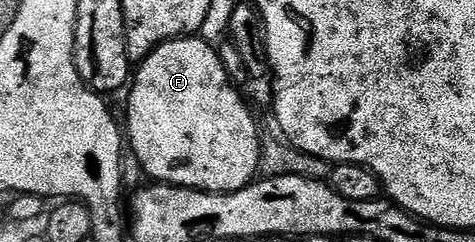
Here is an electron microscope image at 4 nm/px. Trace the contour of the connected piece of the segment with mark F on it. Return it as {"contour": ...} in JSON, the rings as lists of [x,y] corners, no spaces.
{"contour":[[[202,36],[173,38],[170,42],[157,46],[137,67],[129,90],[130,103],[126,106],[124,130],[128,135],[129,149],[136,156],[136,160],[140,160],[142,173],[147,179],[168,186],[187,186],[190,190],[207,190],[209,194],[227,194],[228,192],[236,192],[240,188],[249,186],[251,182],[259,177],[262,164],[262,139],[260,137],[260,129],[258,130],[257,124],[254,123],[254,114],[246,107],[245,100],[238,95],[239,87],[230,81],[228,72],[224,72],[224,64],[220,60],[217,49],[213,45],[210,47],[202,39]]]}

